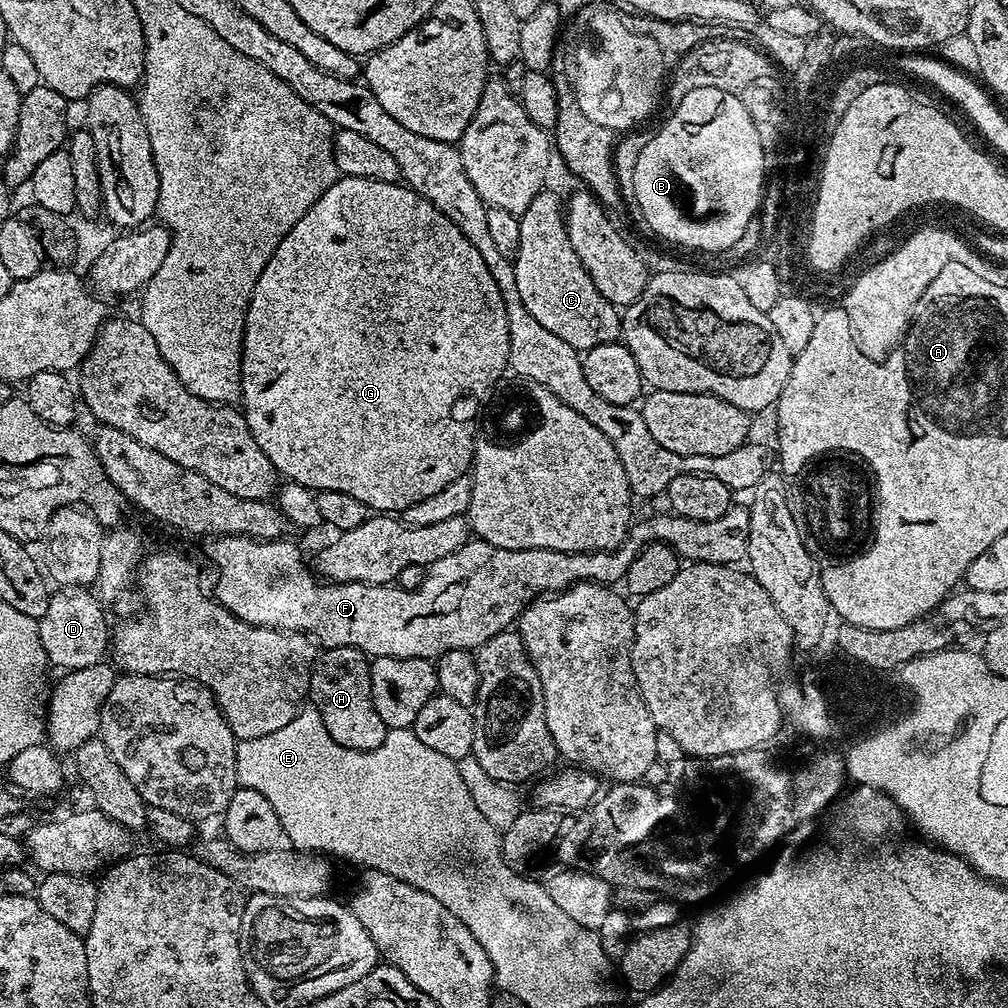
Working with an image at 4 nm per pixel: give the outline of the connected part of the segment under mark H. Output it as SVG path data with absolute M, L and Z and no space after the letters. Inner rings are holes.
M324 648L312 663L312 677L308 683L311 707L318 710L322 726L338 742L338 746L355 752L369 752L382 746L386 731L378 710L374 710L374 698L370 686L372 665L369 657L357 648Z

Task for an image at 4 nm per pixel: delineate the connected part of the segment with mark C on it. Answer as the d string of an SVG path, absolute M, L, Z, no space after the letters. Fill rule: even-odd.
M551 190L539 192L526 206L526 210L520 215L521 245L515 256L516 281L518 282L518 294L522 294L522 306L550 330L550 334L558 334L562 342L570 342L570 346L577 350L587 350L603 344L614 344L622 336L622 316L617 305L611 304L594 286L590 274L582 266L578 254L574 254L574 246L570 246L570 234L568 227L564 225L565 205Z

